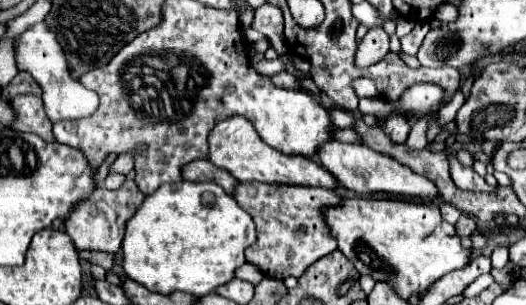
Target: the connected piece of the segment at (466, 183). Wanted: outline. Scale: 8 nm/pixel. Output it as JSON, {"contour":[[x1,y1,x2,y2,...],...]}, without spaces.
{"contour":[[450,153,448,159,450,159,450,175,452,175,456,187,466,189,466,191,484,191,484,193,492,193,492,191,496,191,496,189,490,187,490,185,488,185,488,183,486,183,474,169,462,167,462,165,456,161,454,153]]}

